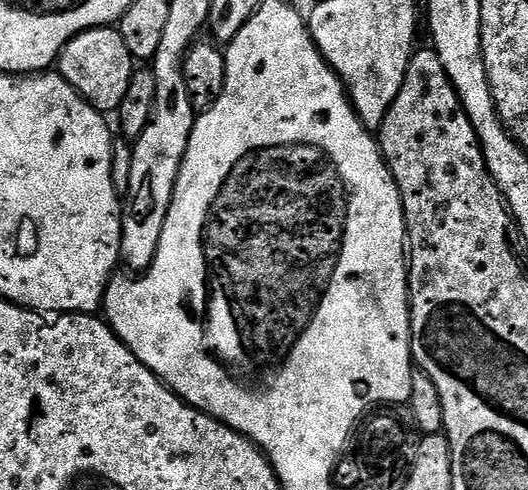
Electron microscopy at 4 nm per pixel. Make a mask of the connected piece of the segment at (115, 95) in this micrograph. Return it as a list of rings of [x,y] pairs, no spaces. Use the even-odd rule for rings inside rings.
[[[114,26],[94,27],[82,31],[63,46],[57,60],[58,74],[63,76],[73,90],[91,107],[104,113],[118,112],[125,92],[129,90],[129,81],[137,70],[136,60],[131,58],[121,33]]]

